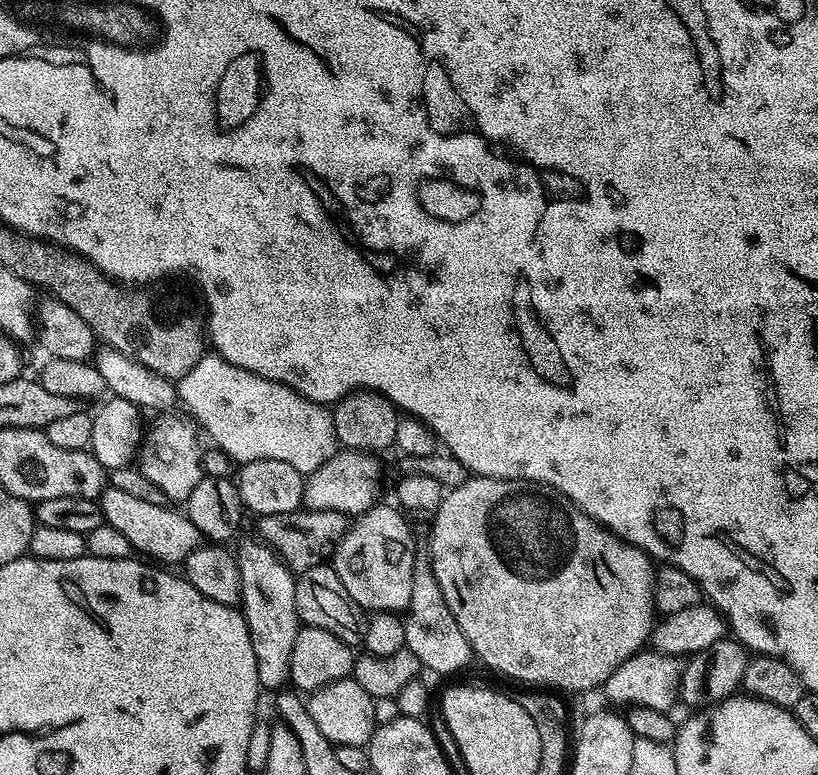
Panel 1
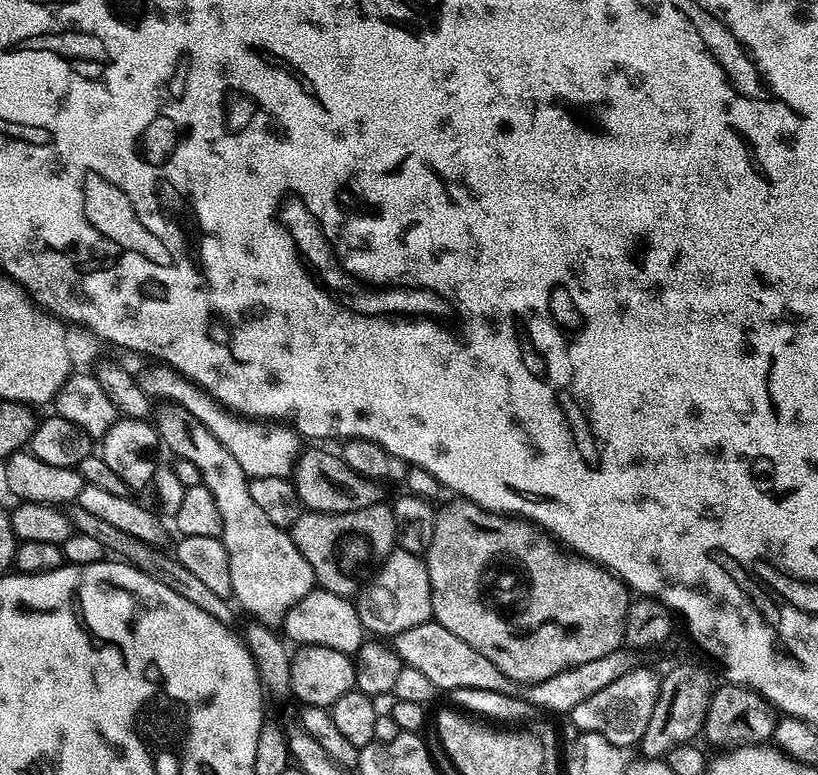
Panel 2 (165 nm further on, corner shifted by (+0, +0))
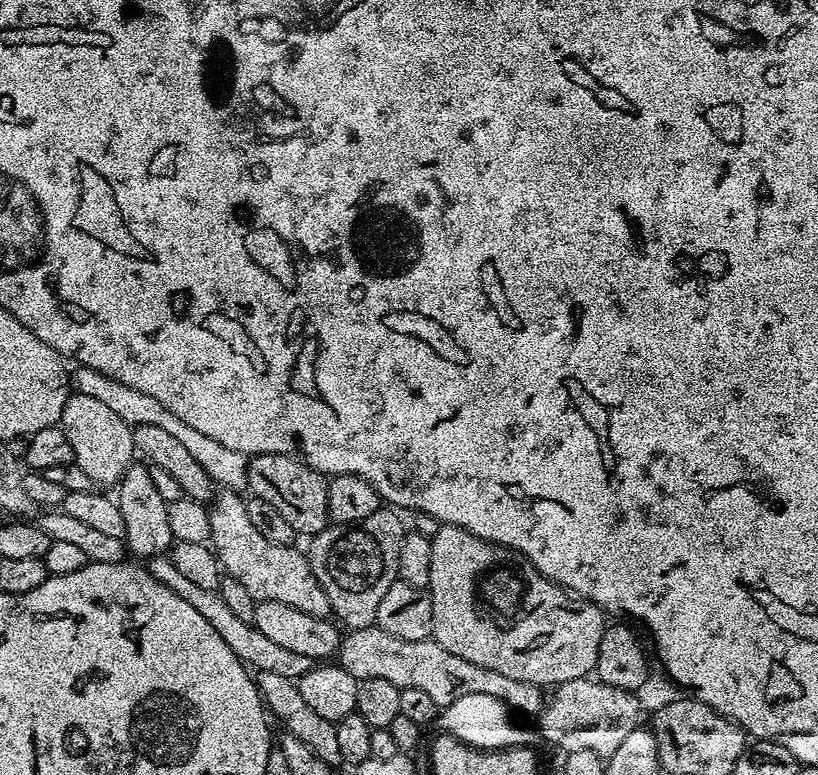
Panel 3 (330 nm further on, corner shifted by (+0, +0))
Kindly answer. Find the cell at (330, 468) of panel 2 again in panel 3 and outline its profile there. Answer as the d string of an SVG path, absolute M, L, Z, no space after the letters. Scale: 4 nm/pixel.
M262 454L254 456L248 462L247 491L252 496L270 502L286 522L296 531L297 537L311 538L327 528L328 519L328 481L329 477L311 468L298 456L286 454Z

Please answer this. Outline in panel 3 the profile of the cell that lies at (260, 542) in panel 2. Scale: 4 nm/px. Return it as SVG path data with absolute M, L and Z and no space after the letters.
M220 490L215 493L210 504L210 530L212 539L210 547L216 553L221 569L227 575L238 578L246 590L257 601L269 600L282 602L286 606L294 606L306 614L328 616L330 609L328 599L318 582L314 578L312 568L308 564L308 557L296 546L275 544L270 542L250 522L248 505L245 497L238 492Z

